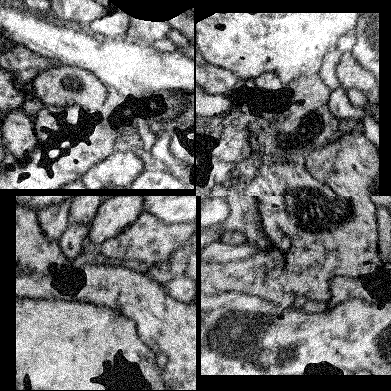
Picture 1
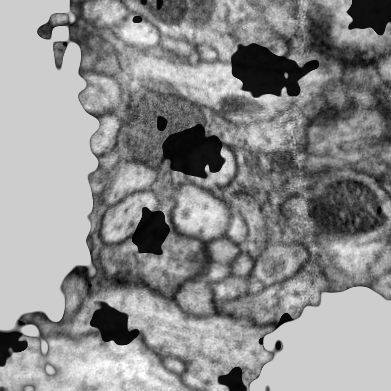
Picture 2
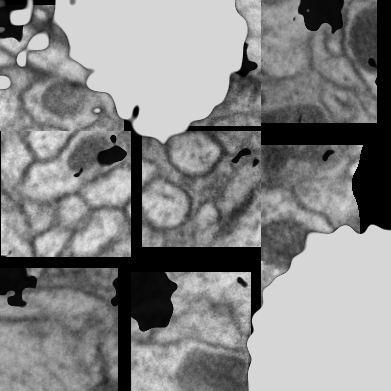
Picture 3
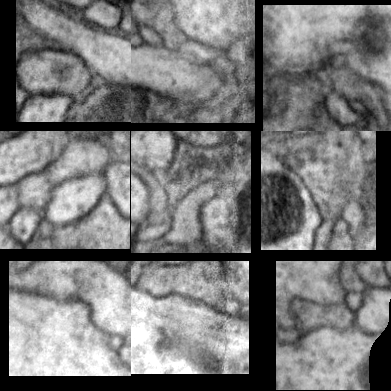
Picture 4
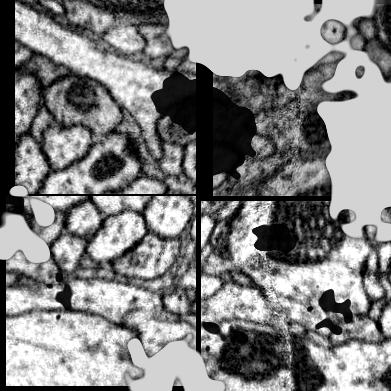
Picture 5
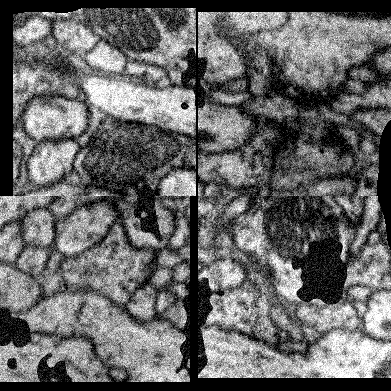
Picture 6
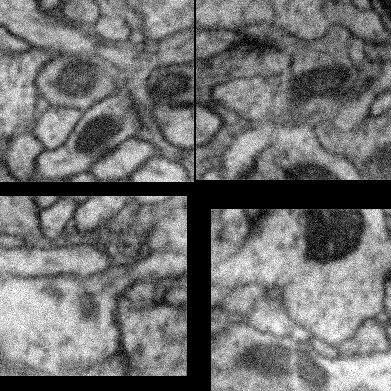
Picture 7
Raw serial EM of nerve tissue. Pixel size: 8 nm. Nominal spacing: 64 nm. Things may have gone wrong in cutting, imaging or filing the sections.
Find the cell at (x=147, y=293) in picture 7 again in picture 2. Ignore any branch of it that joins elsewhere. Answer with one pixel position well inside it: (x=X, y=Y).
(x=232, y=288)

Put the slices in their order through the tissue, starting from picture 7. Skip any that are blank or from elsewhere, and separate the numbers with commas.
7, 3, 5, 1, 4, 6, 2

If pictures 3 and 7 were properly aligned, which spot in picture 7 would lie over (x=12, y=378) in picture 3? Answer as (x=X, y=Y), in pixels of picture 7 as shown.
(x=27, y=342)

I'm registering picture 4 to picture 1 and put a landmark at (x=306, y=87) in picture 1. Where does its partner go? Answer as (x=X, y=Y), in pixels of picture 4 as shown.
(x=296, y=85)

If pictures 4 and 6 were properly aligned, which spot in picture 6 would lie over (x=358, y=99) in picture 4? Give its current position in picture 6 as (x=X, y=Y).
(x=368, y=124)

